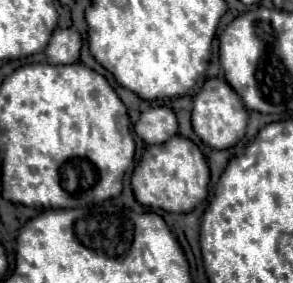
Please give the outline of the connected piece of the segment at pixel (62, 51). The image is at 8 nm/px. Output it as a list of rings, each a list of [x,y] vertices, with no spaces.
[[[58,28],[50,38],[50,52],[46,46],[46,60],[50,64],[74,64],[80,58],[82,38],[76,28]]]

